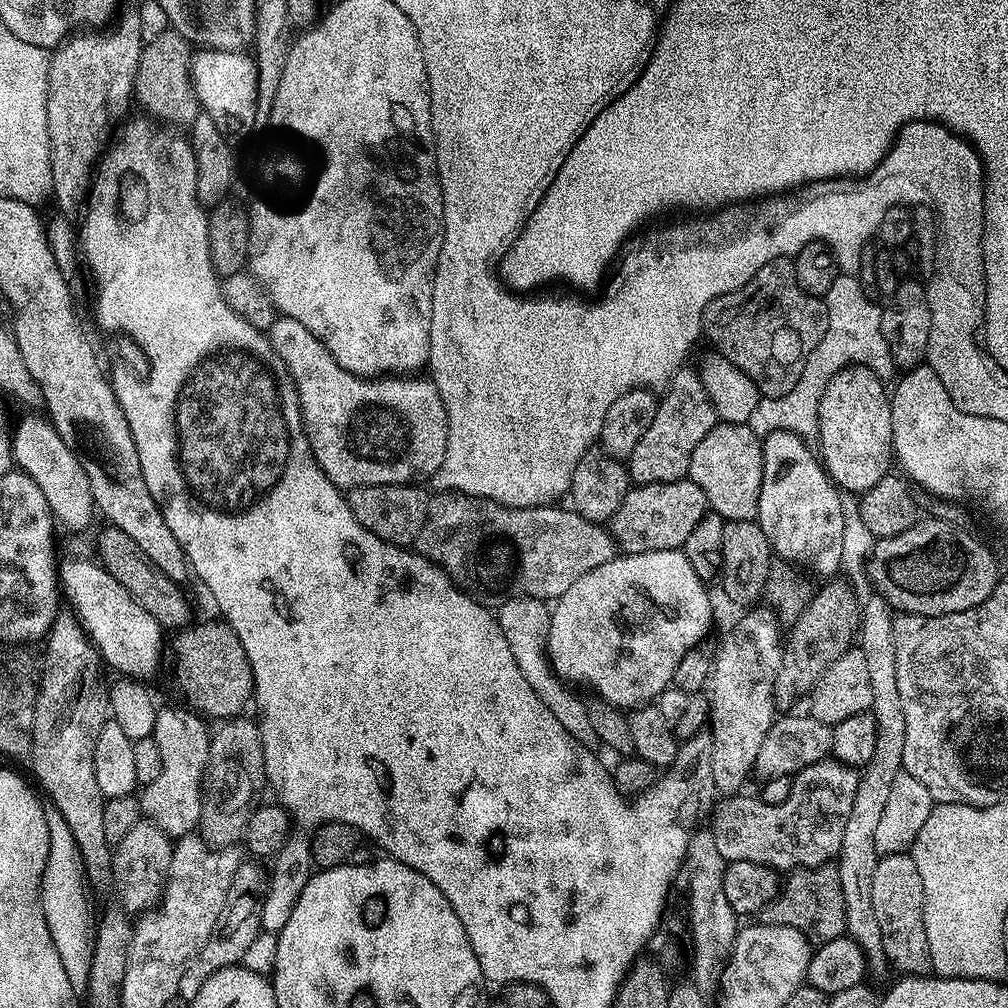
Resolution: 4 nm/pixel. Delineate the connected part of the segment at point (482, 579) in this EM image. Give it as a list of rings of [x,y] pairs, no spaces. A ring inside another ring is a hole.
[[[458,494],[440,495],[444,496],[433,499],[428,505],[428,517],[414,541],[415,551],[436,567],[443,568],[461,589],[467,590],[485,605],[496,606],[505,598],[512,597],[557,600],[578,578],[617,557],[618,545],[611,531],[605,525],[582,518],[573,509],[564,510],[552,504],[511,510],[488,506],[483,512],[480,509],[483,507]]]

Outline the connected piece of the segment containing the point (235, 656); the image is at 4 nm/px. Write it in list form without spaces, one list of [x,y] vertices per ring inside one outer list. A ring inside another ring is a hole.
[[[219,623],[200,624],[197,628],[188,626],[177,631],[173,640],[171,637],[170,652],[172,648],[176,659],[176,684],[184,691],[187,703],[200,714],[209,712],[219,718],[236,718],[253,699],[252,671],[244,659],[242,642],[238,642],[227,623]]]

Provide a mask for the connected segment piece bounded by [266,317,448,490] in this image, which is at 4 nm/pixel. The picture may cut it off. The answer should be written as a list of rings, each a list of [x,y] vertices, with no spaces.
[[[288,317],[277,318],[266,333],[273,350],[287,366],[296,384],[304,433],[312,447],[318,466],[341,490],[379,484],[411,485],[439,473],[446,458],[448,419],[436,384],[430,378],[361,378],[350,374],[298,322]]]

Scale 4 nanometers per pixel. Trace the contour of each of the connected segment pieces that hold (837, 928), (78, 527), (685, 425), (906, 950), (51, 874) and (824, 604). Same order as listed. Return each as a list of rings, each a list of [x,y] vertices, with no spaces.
[[[822,872],[817,874],[805,874],[796,876],[789,880],[784,880],[782,890],[778,891],[776,897],[762,912],[763,919],[769,924],[785,924],[791,928],[796,928],[799,932],[815,938],[817,941],[833,940],[846,932],[846,902],[842,898],[842,886],[840,879],[834,878],[832,872]]]
[[[28,415],[32,416],[22,417],[17,424],[15,421],[11,429],[12,458],[15,467],[27,476],[32,476],[34,482],[38,482],[38,490],[46,494],[46,502],[50,506],[53,517],[61,525],[64,523],[70,531],[80,532],[91,522],[92,512],[94,513],[90,482],[82,470],[79,458],[71,448],[66,446],[66,442],[62,442],[55,426],[43,415]]]
[[[691,366],[681,368],[663,389],[656,405],[654,422],[650,422],[646,434],[638,438],[638,446],[634,446],[628,455],[626,467],[631,483],[661,484],[685,479],[694,448],[717,423],[716,407],[699,371]]]
[[[895,852],[889,856],[880,856],[876,862],[874,870],[874,882],[870,886],[870,894],[874,898],[874,918],[878,918],[878,926],[882,930],[882,946],[884,947],[884,956],[888,959],[889,965],[893,969],[897,968],[900,974],[909,976],[923,976],[933,971],[932,955],[930,954],[930,942],[926,938],[926,922],[924,921],[924,891],[922,890],[922,878],[918,874],[918,866],[914,866],[914,858],[908,852]]]
[[[52,822],[48,826],[48,861],[40,887],[44,903],[46,922],[50,926],[50,938],[58,946],[58,958],[66,966],[66,974],[72,983],[73,993],[87,993],[91,978],[94,939],[94,916],[88,909],[88,892],[84,889],[86,873],[81,863],[79,848],[70,828],[63,822]]]
[[[832,578],[820,589],[811,593],[811,600],[795,617],[792,633],[783,641],[784,657],[776,679],[776,706],[788,710],[799,696],[807,697],[812,687],[824,677],[824,671],[842,654],[853,647],[860,626],[861,601],[856,601],[856,592],[841,578]]]

